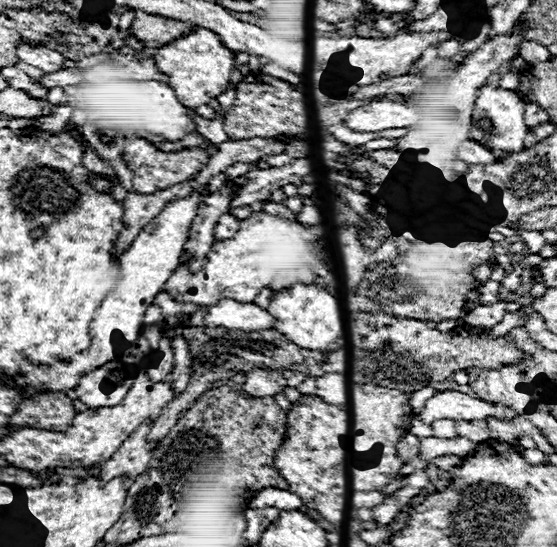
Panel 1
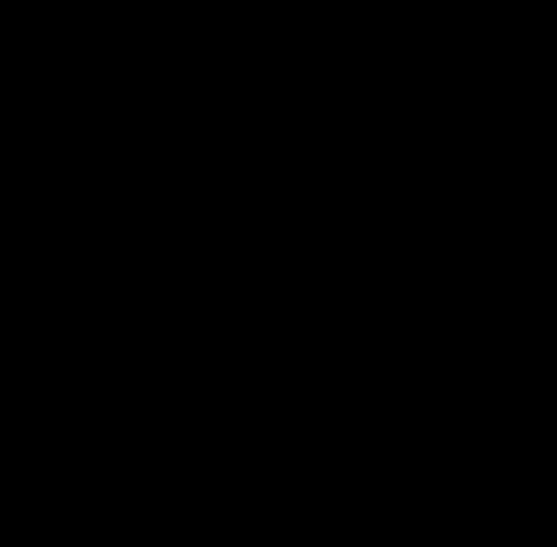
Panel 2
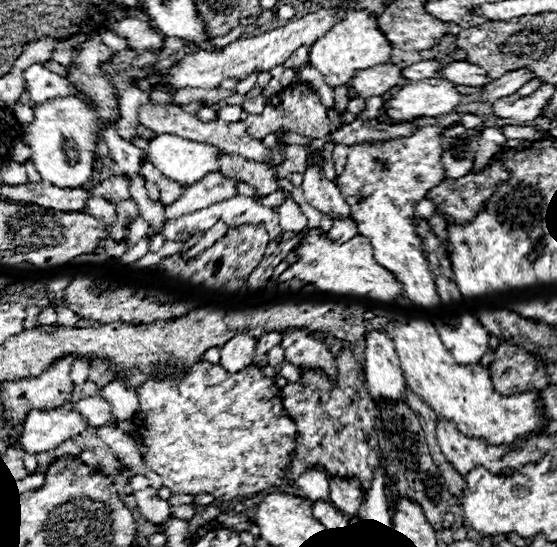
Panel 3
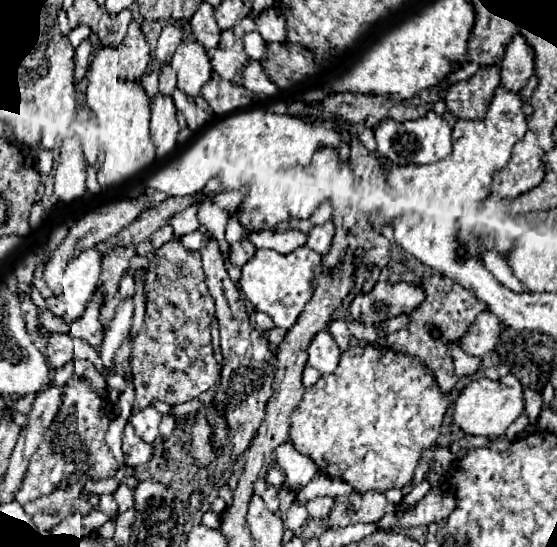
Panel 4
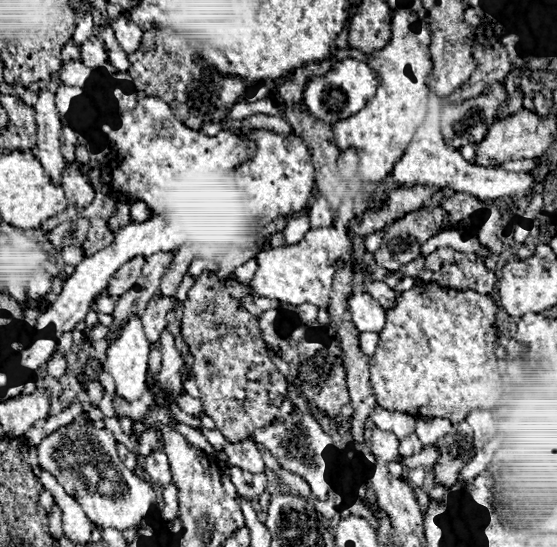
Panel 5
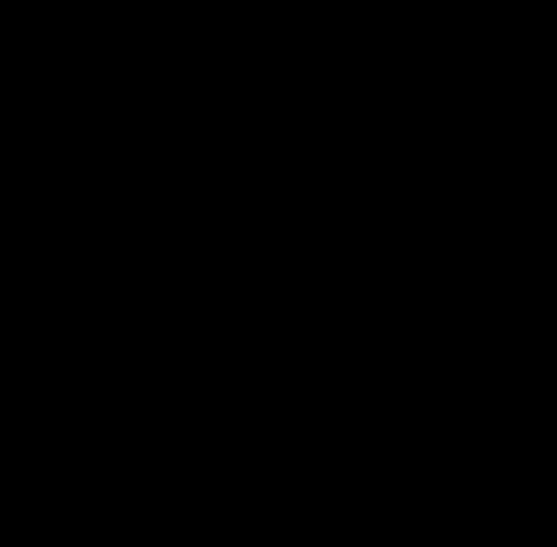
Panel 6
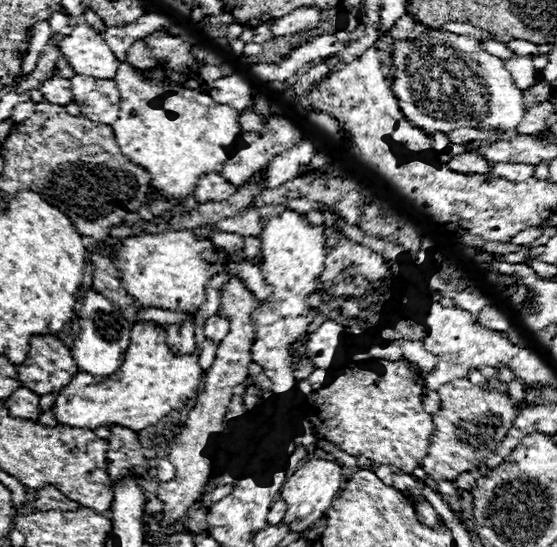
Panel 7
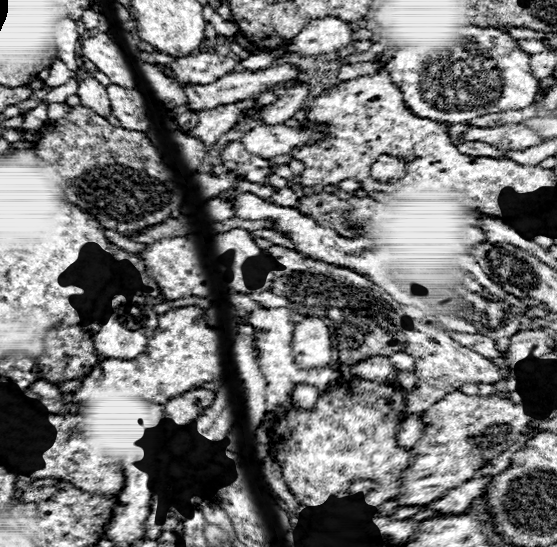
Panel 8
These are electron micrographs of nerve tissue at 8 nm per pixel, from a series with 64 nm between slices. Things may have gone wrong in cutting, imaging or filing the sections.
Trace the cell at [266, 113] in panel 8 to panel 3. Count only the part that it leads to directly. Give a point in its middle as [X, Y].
[297, 159]

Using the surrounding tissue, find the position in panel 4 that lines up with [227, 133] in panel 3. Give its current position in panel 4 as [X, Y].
[70, 246]

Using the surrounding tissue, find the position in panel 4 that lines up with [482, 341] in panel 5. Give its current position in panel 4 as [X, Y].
[412, 432]

